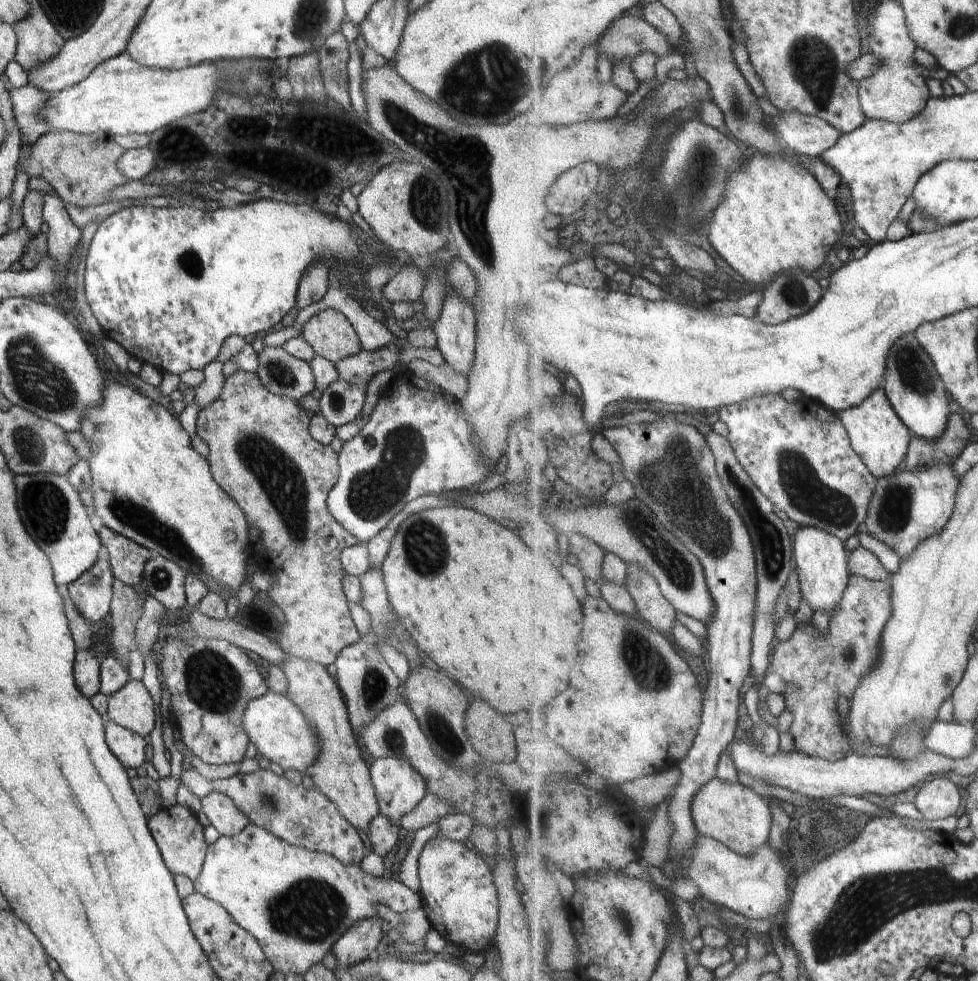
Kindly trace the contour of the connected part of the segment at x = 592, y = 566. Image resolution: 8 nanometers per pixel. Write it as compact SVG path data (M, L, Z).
M584 535L567 541L567 547L587 576L601 587L605 583L604 563L608 553L605 548Z

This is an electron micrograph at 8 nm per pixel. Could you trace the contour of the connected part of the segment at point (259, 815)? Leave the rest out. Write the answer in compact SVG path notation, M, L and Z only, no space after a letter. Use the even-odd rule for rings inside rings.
M263 764L261 769L256 770L254 774L236 773L230 778L222 780L208 780L208 778L204 778L193 768L181 772L180 785L187 787L192 794L198 796L200 799L212 791L221 792L236 804L236 808L250 820L250 823L256 824L256 826L260 826L260 828L264 828L268 832L272 832L276 838L280 838L280 840L283 840L286 844L290 844L290 846L302 847L310 850L310 852L322 852L333 856L344 866L348 866L348 864L360 864L368 853L364 847L362 838L360 838L360 834L356 831L357 828L354 828L352 824L344 820L340 811L336 810L336 806L322 792L318 792L314 787L304 788L301 784L292 784L284 775L278 776L278 774L274 774L265 764Z

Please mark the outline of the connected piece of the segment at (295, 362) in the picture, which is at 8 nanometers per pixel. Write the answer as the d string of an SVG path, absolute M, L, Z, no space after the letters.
M266 346L257 357L256 374L268 392L298 401L316 389L309 362L288 354L284 348Z

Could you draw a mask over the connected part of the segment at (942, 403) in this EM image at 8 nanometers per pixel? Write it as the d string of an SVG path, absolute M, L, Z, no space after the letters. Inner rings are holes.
M916 333L906 334L892 344L883 386L896 412L910 428L912 436L936 440L946 434L952 416L952 406L950 406L952 397L943 376L932 360L932 355L928 354L926 348L920 344Z

